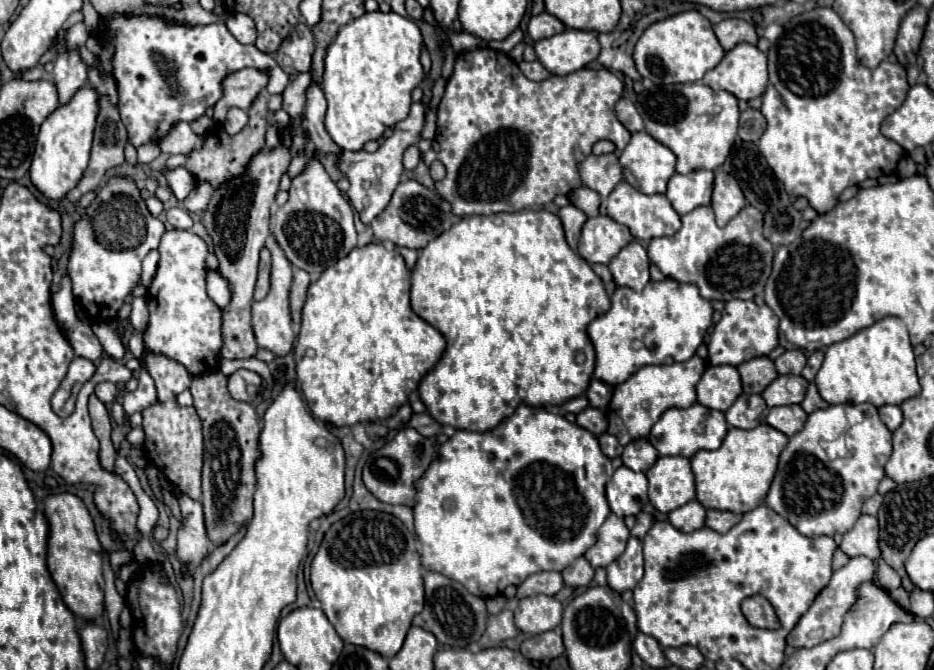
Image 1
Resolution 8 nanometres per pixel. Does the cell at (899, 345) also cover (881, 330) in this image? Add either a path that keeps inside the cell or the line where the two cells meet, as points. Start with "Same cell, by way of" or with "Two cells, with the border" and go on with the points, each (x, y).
Same cell, by way of (889, 340)

